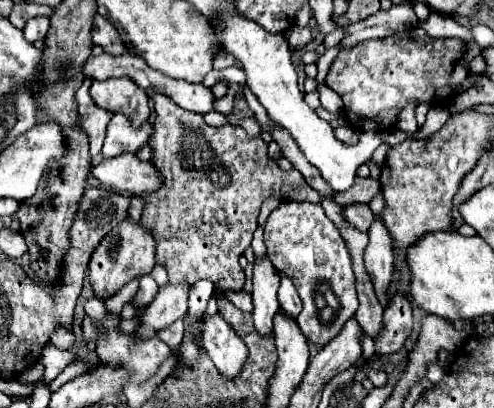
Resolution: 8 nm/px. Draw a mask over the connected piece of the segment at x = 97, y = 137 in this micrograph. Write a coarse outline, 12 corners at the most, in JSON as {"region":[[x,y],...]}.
{"region":[[92,78],[76,92],[78,124],[90,138],[90,154],[102,150],[112,112],[88,94]]}

